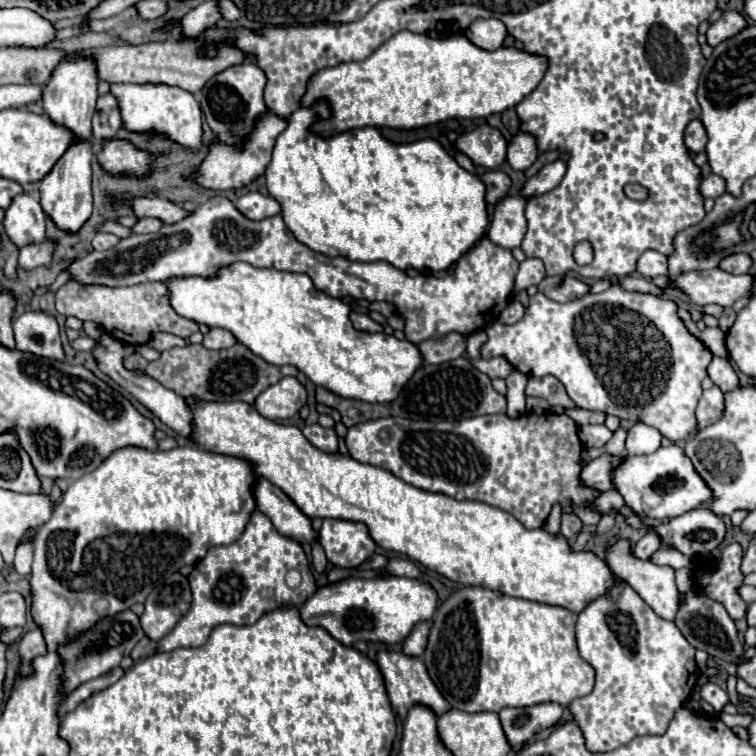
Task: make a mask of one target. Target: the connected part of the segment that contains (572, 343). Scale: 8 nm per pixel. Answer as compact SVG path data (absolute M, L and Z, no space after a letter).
M612 282L608 290L600 292L600 294L588 294L584 298L578 298L578 300L572 300L572 302L554 302L554 300L548 300L544 294L534 294L530 298L530 306L526 310L526 316L518 322L518 324L512 324L512 326L506 326L498 320L490 322L486 326L486 332L488 332L488 342L482 346L482 358L492 358L492 356L504 356L516 370L520 370L522 374L528 374L528 376L546 376L546 374L552 374L556 376L564 386L566 386L566 392L568 396L572 398L572 402L578 406L578 408L584 408L584 410L596 410L596 412L604 412L604 414L614 414L618 418L624 418L624 420L630 420L632 424L634 422L644 422L644 424L650 424L654 426L664 438L668 438L670 442L682 442L686 440L690 434L696 432L696 416L694 416L694 410L696 410L696 404L698 404L698 398L702 396L702 380L706 378L706 368L708 364L712 362L712 352L696 338L692 336L684 322L678 318L678 306L674 300L668 300L668 298L660 298L660 296L654 296L654 294L642 294L642 292L630 292L630 290L624 290L620 282Z

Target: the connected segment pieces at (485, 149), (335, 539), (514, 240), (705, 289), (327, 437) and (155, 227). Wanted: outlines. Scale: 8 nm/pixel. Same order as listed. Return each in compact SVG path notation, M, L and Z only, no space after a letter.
M482 124L478 130L460 135L455 147L464 152L476 166L490 170L506 160L506 140L500 130L492 128L490 124Z
M326 518L320 528L320 544L328 562L340 568L356 568L374 554L374 540L362 522L330 520Z
M506 196L498 200L486 236L494 244L508 250L520 246L526 232L524 206L526 206L526 200L522 196Z
M712 268L704 272L686 272L672 282L682 288L690 300L696 306L706 306L706 304L720 304L720 306L732 306L738 298L752 296L752 284L754 276L752 274L730 274L724 272L722 268Z
M312 424L312 426L306 426L302 432L318 450L328 452L328 454L338 452L338 436L334 428L322 428L320 424Z
M142 218L132 230L134 234L148 234L148 232L158 232L164 224L160 224L160 220L156 218Z

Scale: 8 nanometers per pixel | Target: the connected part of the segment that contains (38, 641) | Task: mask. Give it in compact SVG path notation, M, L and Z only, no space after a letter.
M38 628L26 632L26 634L18 640L18 650L20 650L20 672L28 676L28 674L32 674L30 660L46 652L46 644L44 644L42 632L40 632Z

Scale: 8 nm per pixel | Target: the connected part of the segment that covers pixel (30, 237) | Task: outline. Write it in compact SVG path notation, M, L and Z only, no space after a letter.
M24 192L18 194L12 206L6 210L4 230L18 248L28 244L40 244L46 238L46 216L40 208L40 202Z

